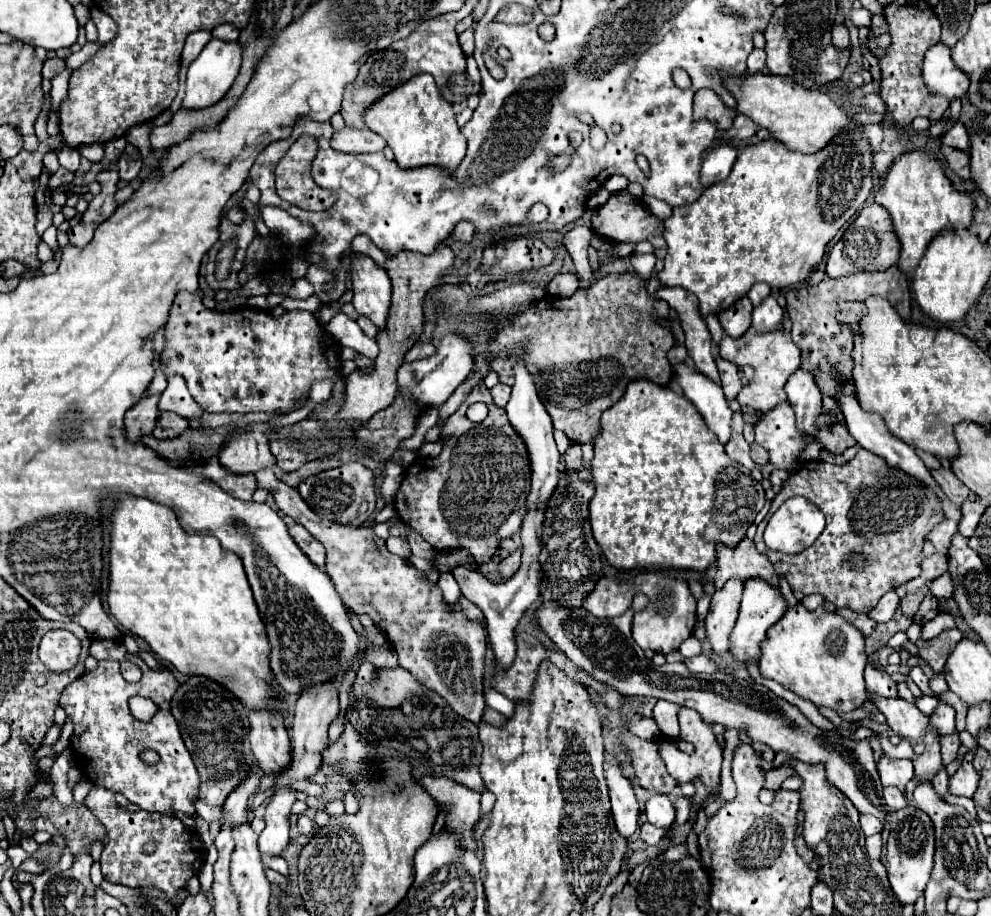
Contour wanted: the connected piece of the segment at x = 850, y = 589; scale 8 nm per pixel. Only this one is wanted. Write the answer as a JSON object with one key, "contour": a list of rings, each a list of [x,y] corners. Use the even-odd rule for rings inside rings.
{"contour":[[[858,450],[846,466],[822,460],[798,464],[794,474],[784,480],[768,514],[774,514],[778,506],[792,496],[804,496],[824,512],[826,528],[818,536],[818,542],[794,556],[768,550],[762,540],[764,524],[770,518],[766,516],[754,536],[756,548],[770,558],[778,574],[786,576],[792,590],[804,594],[818,592],[828,602],[852,608],[860,614],[868,614],[876,608],[888,590],[896,590],[922,574],[922,548],[928,540],[928,532],[944,520],[940,492],[926,488],[920,480],[898,468],[890,468],[884,458],[868,450]],[[852,554],[862,554],[866,558],[864,566],[854,566],[848,560]]]}

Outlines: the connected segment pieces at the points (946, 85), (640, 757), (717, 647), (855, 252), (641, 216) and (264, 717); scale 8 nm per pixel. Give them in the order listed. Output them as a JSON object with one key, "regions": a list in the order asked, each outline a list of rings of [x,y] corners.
{"regions":[[[[938,42],[926,50],[924,82],[934,94],[942,94],[950,100],[962,98],[970,86],[968,76],[958,66],[954,66],[950,48],[942,42]]],[[[624,732],[622,744],[632,756],[632,766],[638,778],[638,784],[646,790],[654,790],[656,794],[672,794],[678,782],[668,774],[666,764],[658,752],[658,746],[666,736],[642,740],[630,732]]],[[[734,576],[724,584],[724,588],[716,590],[712,596],[712,606],[706,616],[706,632],[714,652],[720,656],[728,650],[728,638],[740,610],[742,588],[744,582]]],[[[870,204],[860,210],[858,218],[846,228],[844,236],[834,244],[828,256],[826,274],[832,278],[848,276],[852,272],[884,272],[900,258],[900,240],[892,228],[888,210],[880,204]]],[[[622,190],[608,198],[604,206],[594,210],[592,228],[596,234],[612,242],[642,242],[648,236],[660,236],[662,222],[644,206],[644,202]]],[[[252,710],[248,738],[258,766],[266,776],[280,774],[292,762],[292,744],[278,714]]]]}

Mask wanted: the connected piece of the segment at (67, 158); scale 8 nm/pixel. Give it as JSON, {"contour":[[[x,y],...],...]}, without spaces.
{"contour":[[[62,148],[58,152],[58,160],[60,160],[60,166],[70,170],[70,172],[76,172],[78,166],[80,166],[80,152],[78,150],[70,150],[70,148]]]}

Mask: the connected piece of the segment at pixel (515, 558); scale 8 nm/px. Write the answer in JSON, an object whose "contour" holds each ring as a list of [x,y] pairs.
{"contour":[[[520,550],[512,552],[508,558],[504,558],[500,564],[498,564],[498,572],[504,576],[504,578],[510,578],[512,574],[516,574],[516,570],[520,568]]]}

